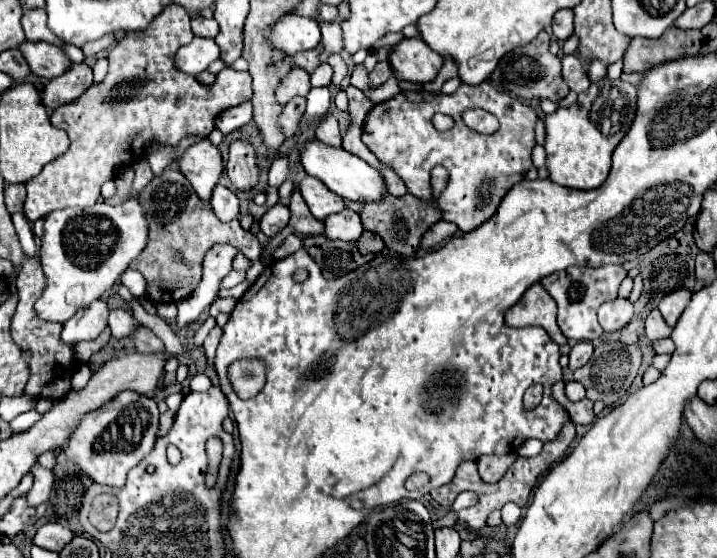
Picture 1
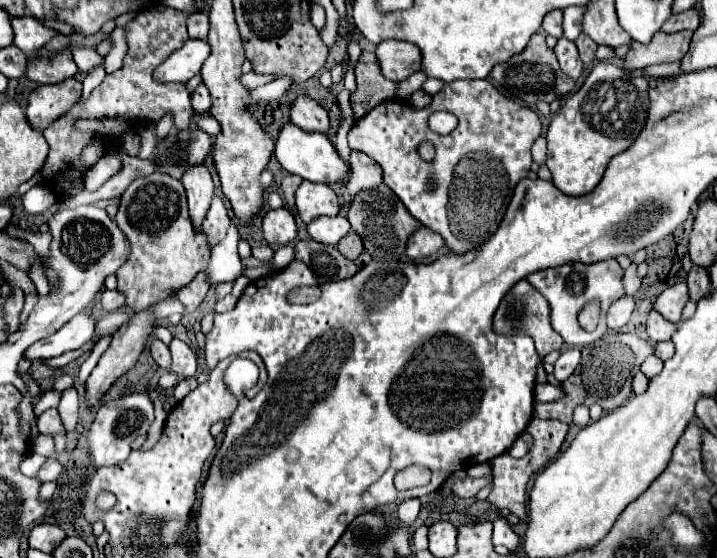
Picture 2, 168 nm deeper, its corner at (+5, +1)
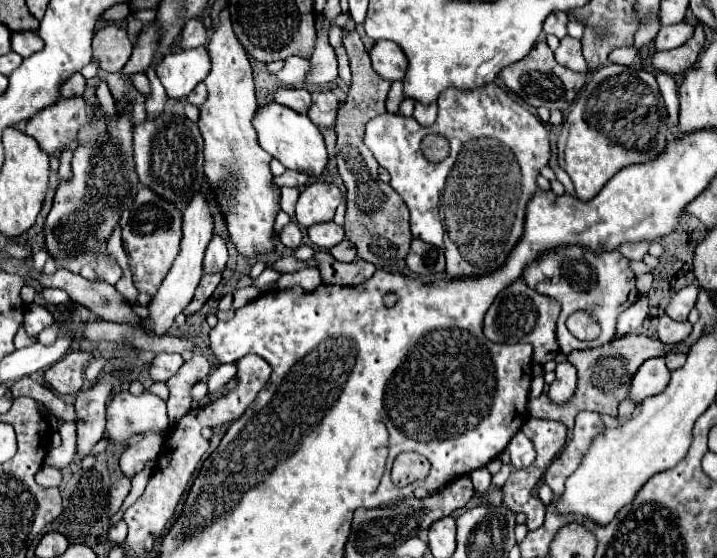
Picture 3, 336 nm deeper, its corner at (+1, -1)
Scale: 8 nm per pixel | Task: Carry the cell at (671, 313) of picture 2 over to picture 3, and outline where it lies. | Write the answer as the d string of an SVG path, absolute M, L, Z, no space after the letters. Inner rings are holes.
M690 284L682 290L678 290L674 294L674 298L670 300L670 304L666 306L666 314L672 318L672 320L678 320L678 322L684 322L688 318L688 312L694 308L696 304L696 296L698 296L698 286Z

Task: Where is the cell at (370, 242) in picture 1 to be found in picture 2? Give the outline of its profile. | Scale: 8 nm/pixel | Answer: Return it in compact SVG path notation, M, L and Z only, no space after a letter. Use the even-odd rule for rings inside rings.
M348 232L336 246L340 250L342 256L346 256L348 260L356 260L362 252L364 252L364 246L362 246L362 240L356 232Z

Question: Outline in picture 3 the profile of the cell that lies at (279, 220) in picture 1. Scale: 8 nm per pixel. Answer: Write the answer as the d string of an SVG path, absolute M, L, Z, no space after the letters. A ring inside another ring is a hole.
M292 220L288 222L282 230L280 230L280 242L286 246L286 248L298 248L302 244L302 232L298 228L298 224Z

